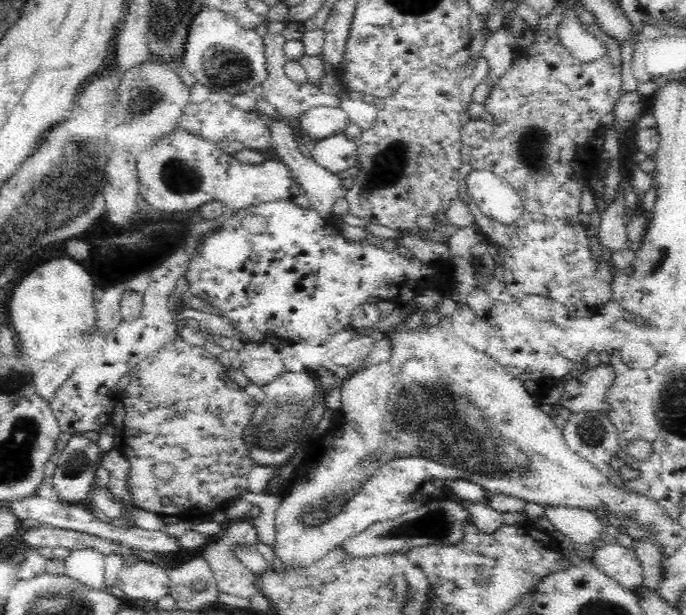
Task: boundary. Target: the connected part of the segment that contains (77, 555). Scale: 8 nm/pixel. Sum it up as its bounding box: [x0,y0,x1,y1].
[59,548,110,590]

